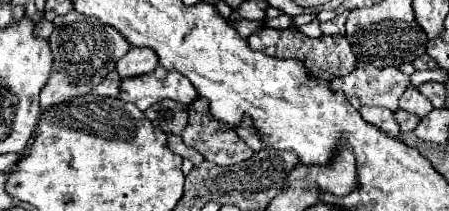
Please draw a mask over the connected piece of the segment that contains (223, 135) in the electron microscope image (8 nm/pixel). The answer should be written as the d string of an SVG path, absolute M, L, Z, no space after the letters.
M197 98L189 106L189 124L183 130L181 140L203 154L205 160L219 166L233 166L253 156L253 150L237 136L233 128L215 120L207 112L207 100L203 98Z

